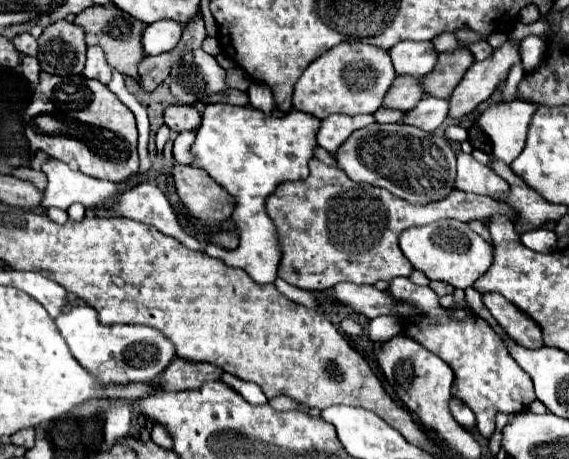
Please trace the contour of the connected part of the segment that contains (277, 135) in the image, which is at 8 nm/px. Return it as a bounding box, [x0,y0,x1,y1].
[191,104,321,284]

